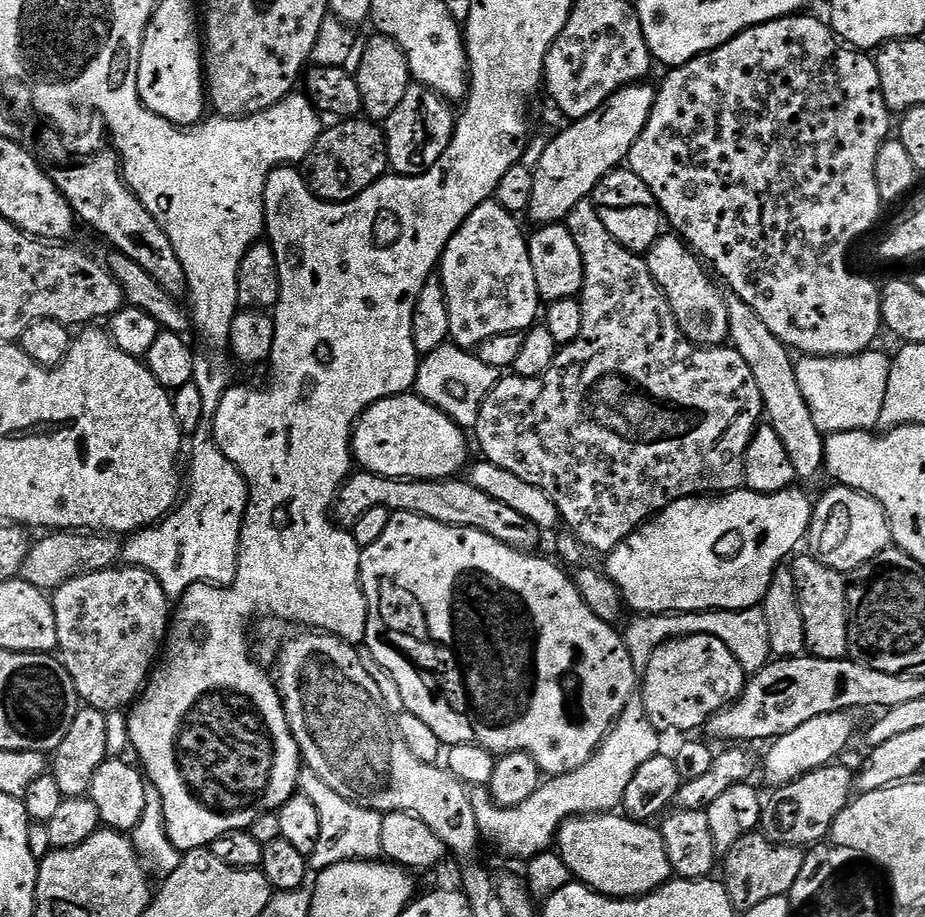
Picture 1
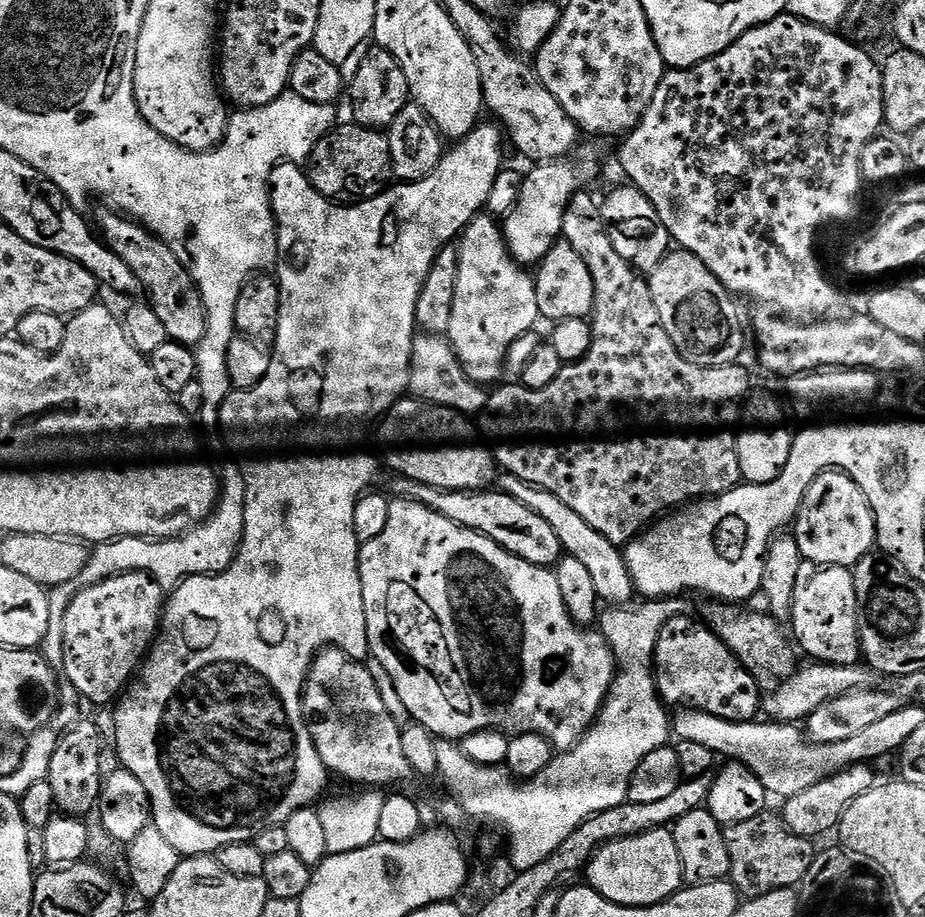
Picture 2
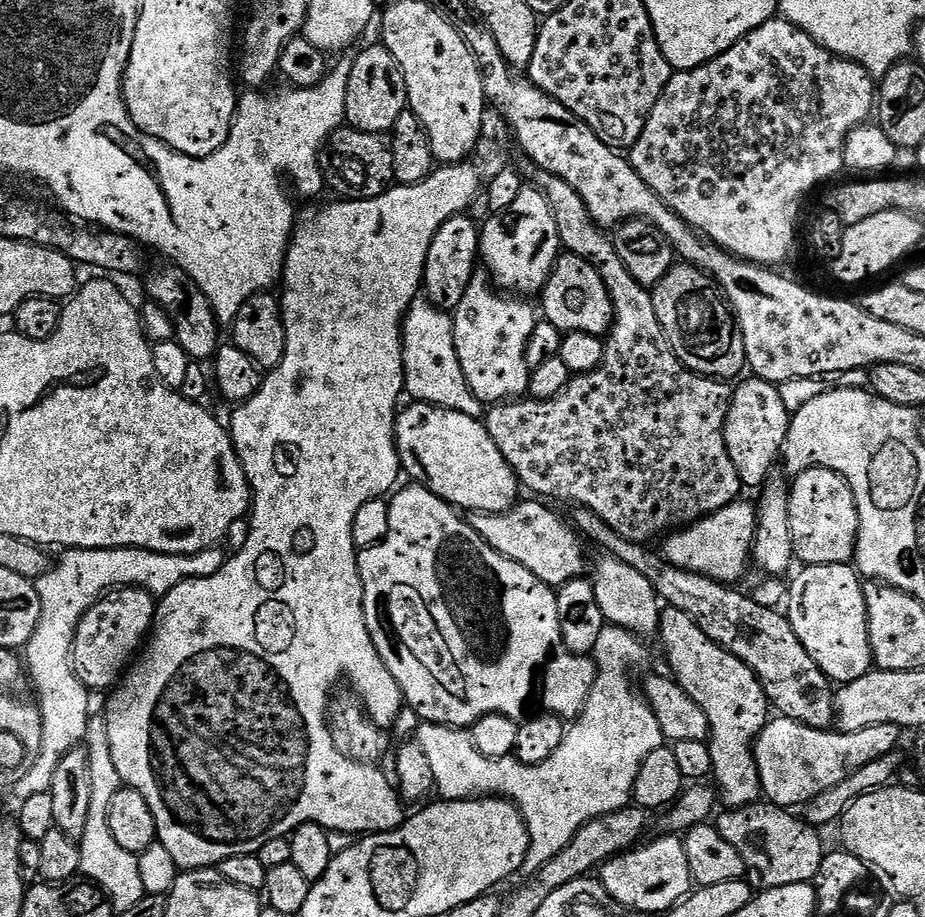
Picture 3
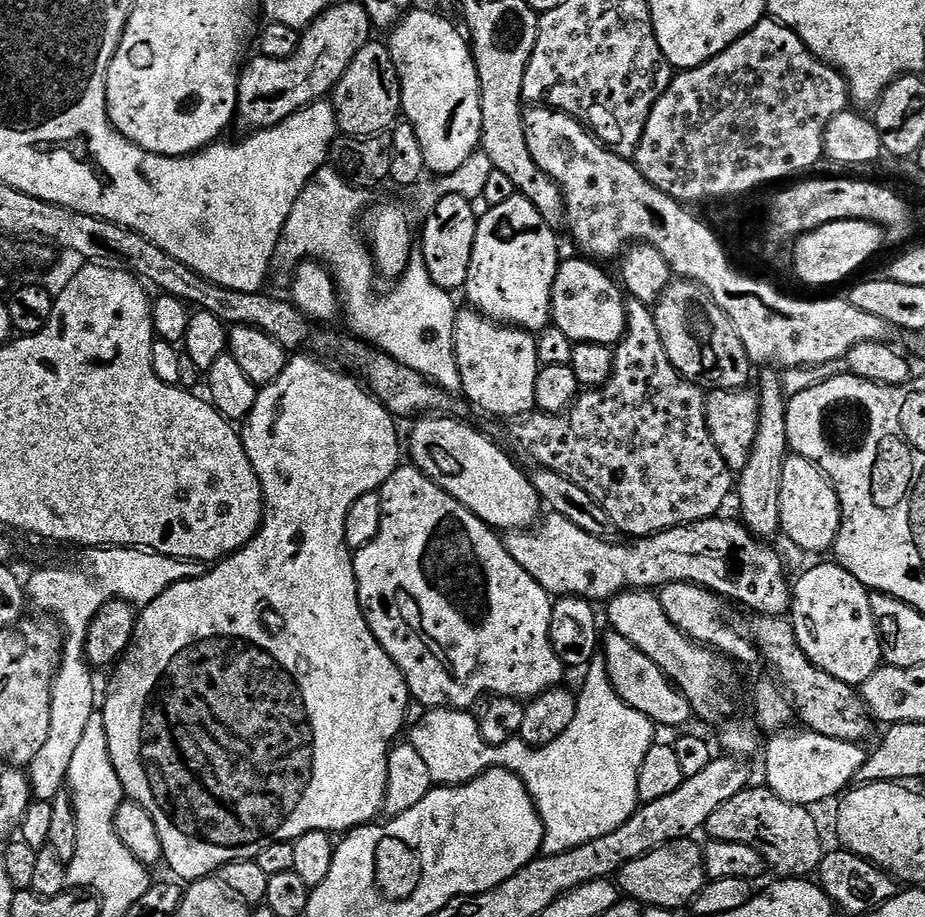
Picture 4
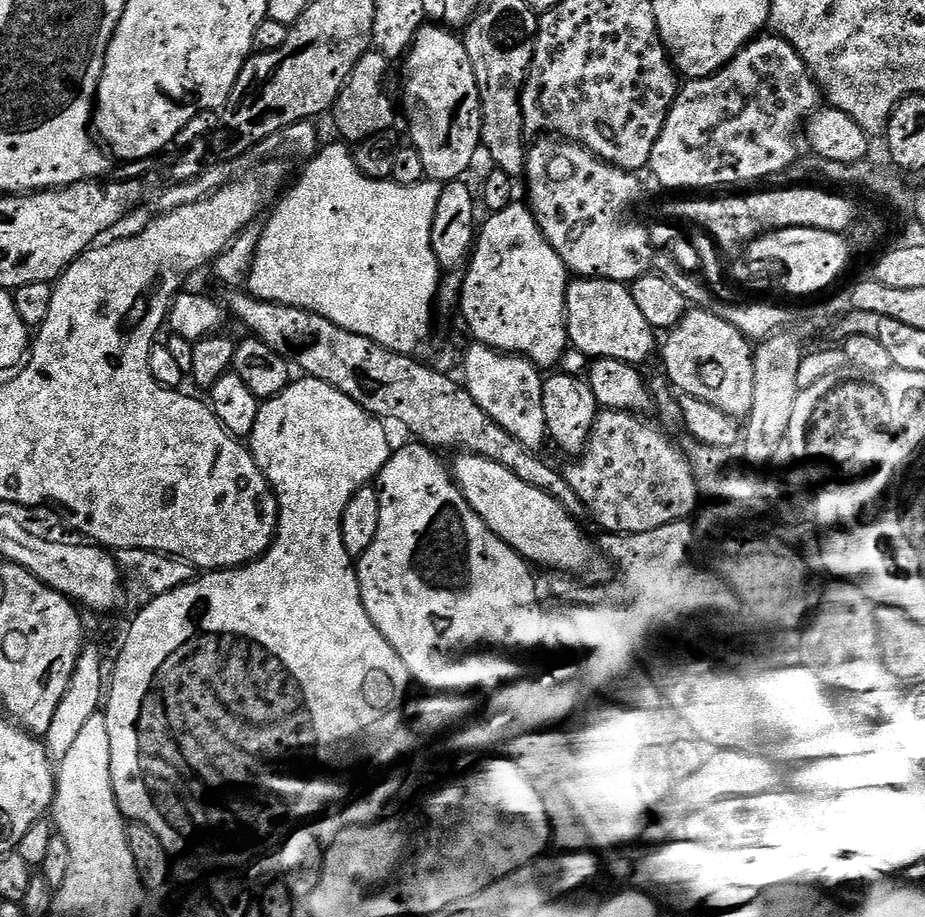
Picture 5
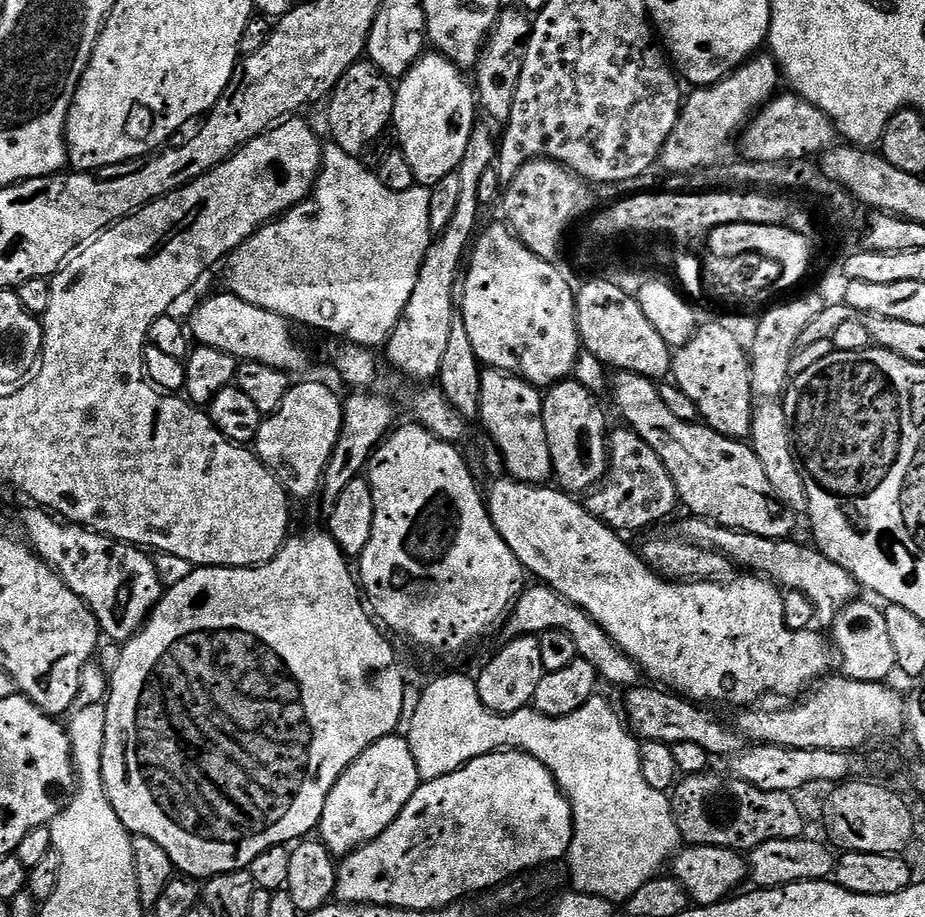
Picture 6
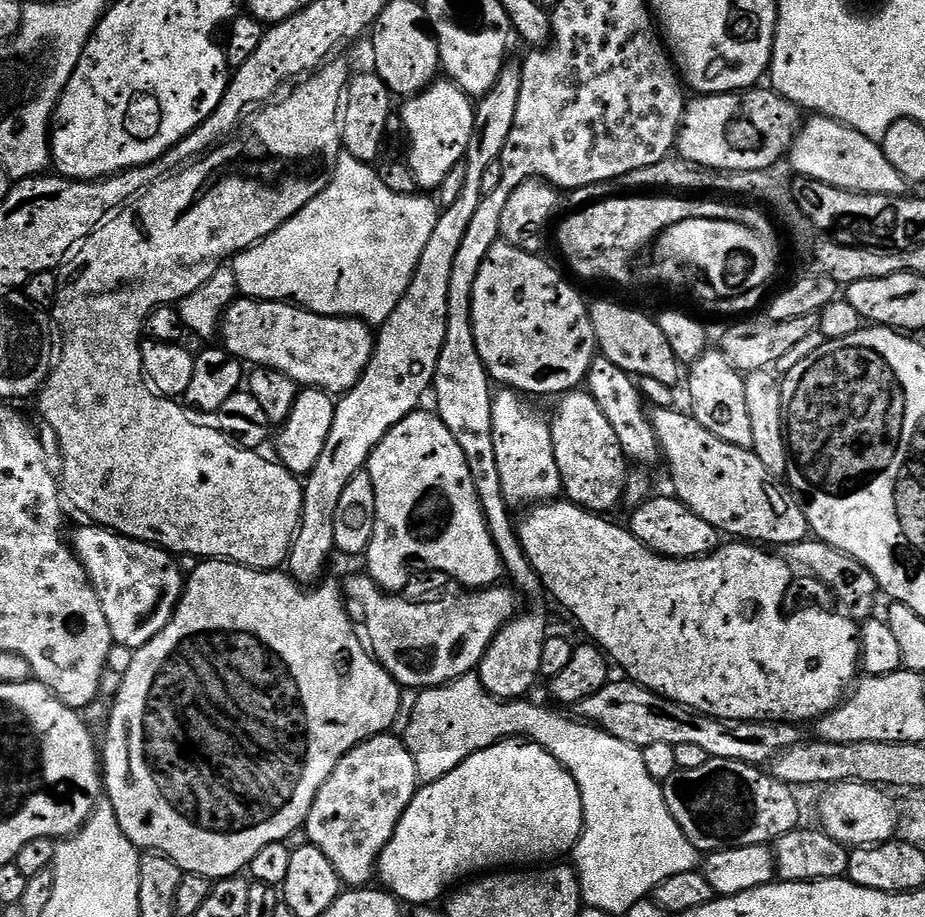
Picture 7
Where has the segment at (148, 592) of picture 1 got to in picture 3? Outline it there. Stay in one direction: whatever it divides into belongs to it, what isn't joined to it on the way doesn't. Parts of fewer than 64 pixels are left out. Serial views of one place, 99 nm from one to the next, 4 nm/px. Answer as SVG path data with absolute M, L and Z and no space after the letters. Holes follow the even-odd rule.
M118 588L101 596L96 604L90 606L90 610L86 610L86 614L80 617L72 643L72 669L89 690L111 689L127 673L134 657L141 651L152 631L157 603L157 597L151 596L145 588Z

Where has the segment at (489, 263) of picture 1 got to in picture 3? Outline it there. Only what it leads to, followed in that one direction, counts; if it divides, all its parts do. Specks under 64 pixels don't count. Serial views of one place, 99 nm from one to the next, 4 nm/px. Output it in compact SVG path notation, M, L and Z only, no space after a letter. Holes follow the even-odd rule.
M476 274L466 286L462 302L458 302L456 311L451 313L454 346L458 350L458 362L462 366L462 374L466 374L470 390L485 406L511 402L523 397L528 391L530 369L526 362L526 346L530 334L534 334L534 326L538 323L537 309L535 312L528 304L531 303L527 299L517 298L512 294L501 294L487 275Z

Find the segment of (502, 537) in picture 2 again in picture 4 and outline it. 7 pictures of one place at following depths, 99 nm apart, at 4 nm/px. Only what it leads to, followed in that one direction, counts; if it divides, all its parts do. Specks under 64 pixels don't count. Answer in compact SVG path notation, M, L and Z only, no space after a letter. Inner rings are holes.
M549 511L543 517L540 523L529 527L527 530L512 530L503 537L504 548L510 554L510 558L514 558L514 562L518 562L518 566L522 566L522 570L526 570L526 574L530 574L530 578L534 578L534 582L538 582L538 586L542 586L553 597L559 598L561 596L580 596L583 600L591 600L593 602L607 602L619 592L626 592L629 590L656 590L669 582L686 582L687 584L697 584L703 588L709 588L711 592L715 592L721 598L727 598L729 601L737 600L740 604L745 604L746 607L752 611L752 614L759 614L762 616L784 616L789 611L792 603L792 593L790 591L790 580L784 577L784 564L780 561L780 556L771 547L771 543L765 542L752 535L749 528L745 528L739 519L720 520L719 515L714 515L708 520L699 520L693 524L683 524L677 528L671 528L665 532L659 532L653 536L642 536L633 539L631 542L624 542L628 544L612 544L611 539L603 540L594 534L586 534L586 530L578 530L578 526L574 526L574 522L570 522L570 518L562 518L562 514Z

